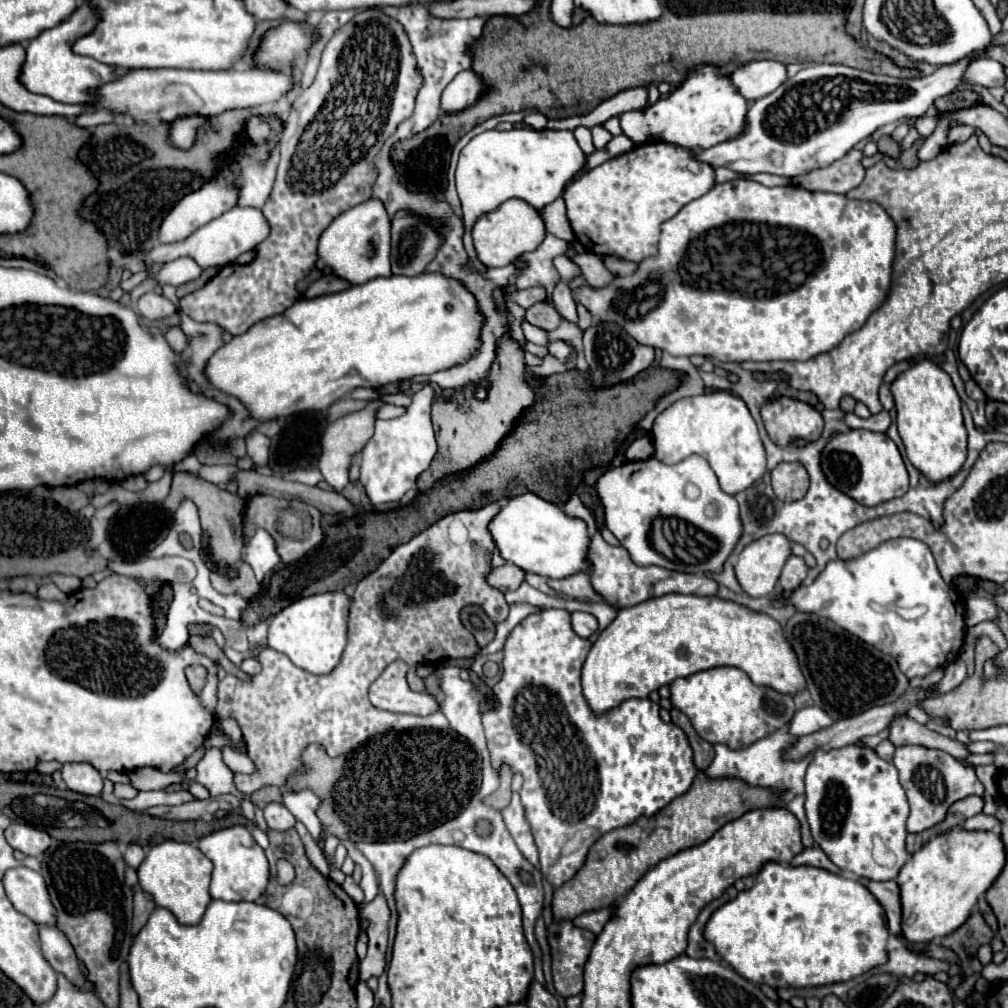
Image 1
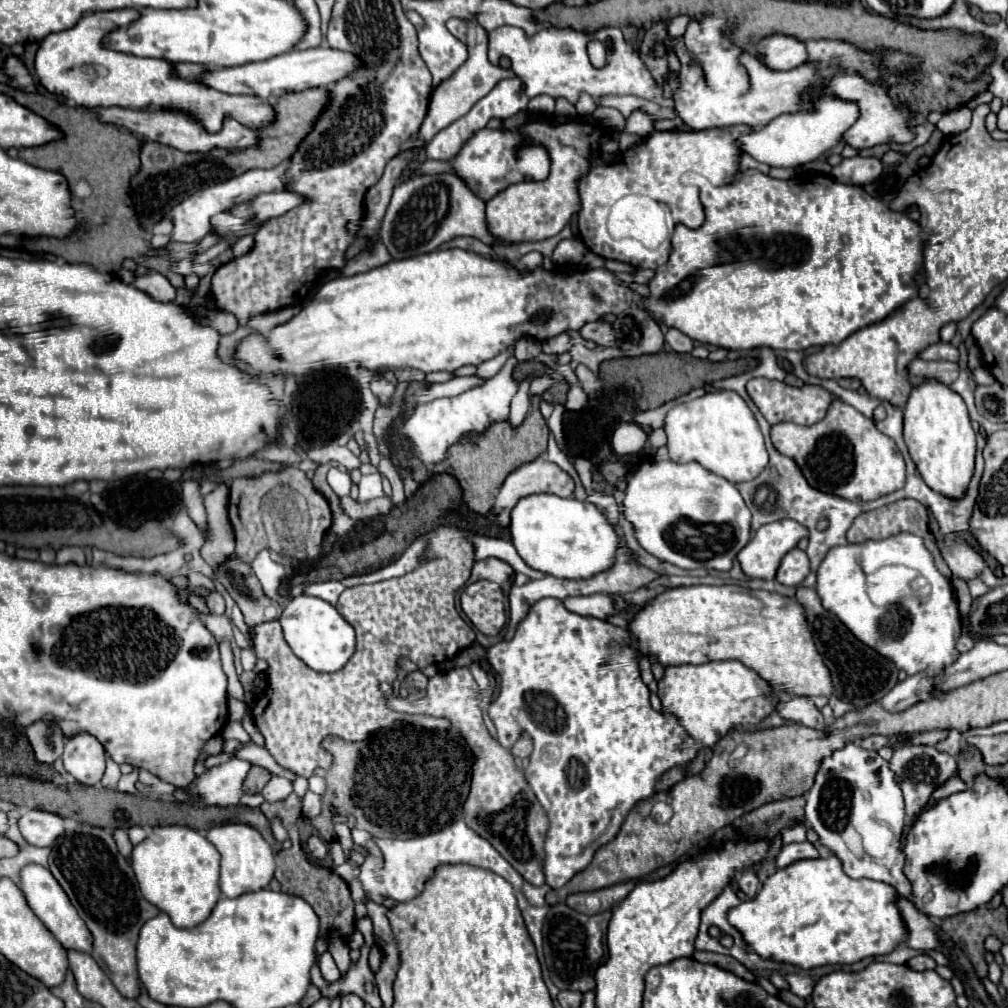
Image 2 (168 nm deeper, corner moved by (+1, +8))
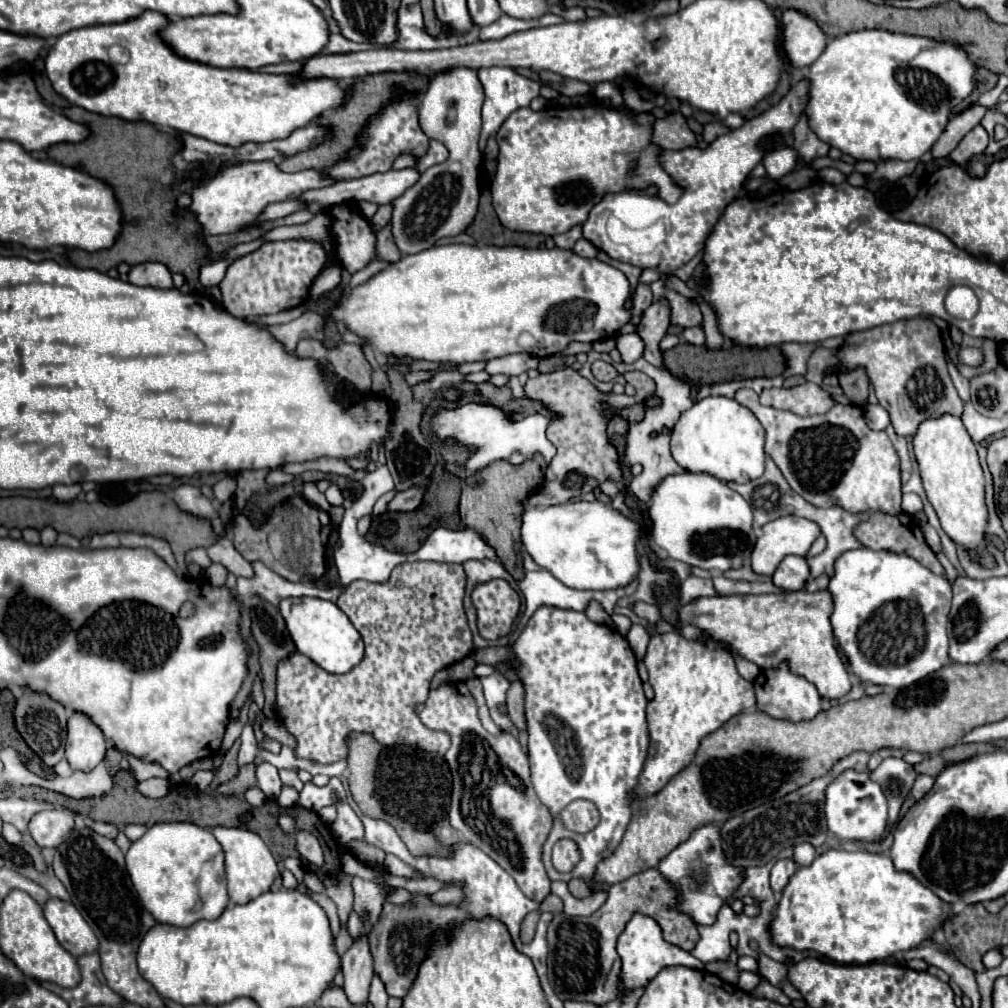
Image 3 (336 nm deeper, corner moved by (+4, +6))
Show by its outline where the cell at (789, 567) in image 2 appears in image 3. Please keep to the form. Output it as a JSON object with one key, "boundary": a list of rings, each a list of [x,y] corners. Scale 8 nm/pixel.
{"boundary":[[[787,556],[773,574],[773,584],[785,592],[803,590],[809,580],[807,560],[801,556]]]}

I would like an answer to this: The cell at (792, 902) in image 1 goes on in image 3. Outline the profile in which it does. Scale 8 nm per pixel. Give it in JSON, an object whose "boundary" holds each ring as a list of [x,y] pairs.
{"boundary":[[[827,850],[811,866],[799,868],[783,890],[771,924],[773,942],[797,950],[815,950],[839,964],[869,964],[885,960],[901,950],[911,950],[929,940],[951,916],[951,904],[935,896],[911,872],[895,870],[889,856],[865,850]]]}

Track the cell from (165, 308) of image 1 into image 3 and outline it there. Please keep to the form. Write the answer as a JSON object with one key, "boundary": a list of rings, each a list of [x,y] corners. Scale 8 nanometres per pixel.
{"boundary":[[[143,262],[131,266],[129,282],[135,286],[153,286],[153,288],[173,288],[171,272],[161,262]]]}

